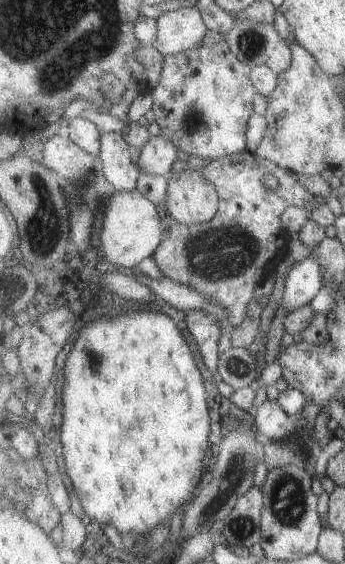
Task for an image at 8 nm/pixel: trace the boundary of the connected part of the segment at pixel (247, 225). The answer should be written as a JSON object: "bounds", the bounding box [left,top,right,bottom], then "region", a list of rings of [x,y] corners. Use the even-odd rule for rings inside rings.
{"bounds":[152,150,320,328],"region":[[[249,150],[213,160],[203,165],[201,171],[220,191],[220,210],[211,221],[191,226],[175,224],[169,219],[165,241],[152,257],[165,277],[190,285],[225,305],[236,328],[249,319],[249,305],[261,282],[278,271],[280,263],[289,256],[283,215],[293,205],[313,213],[320,206],[319,199],[303,185],[299,173]],[[267,175],[279,179],[277,189],[265,187],[263,179]]]}

